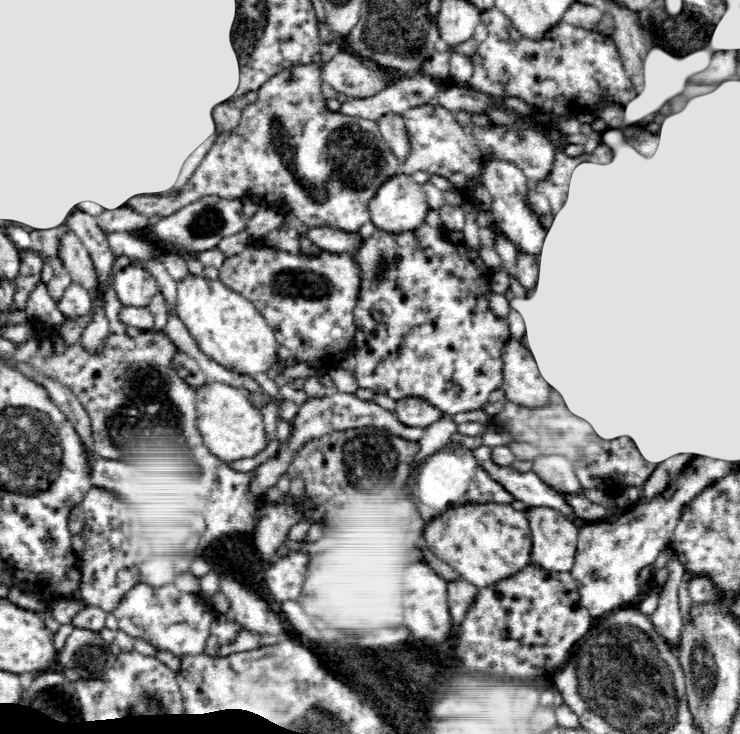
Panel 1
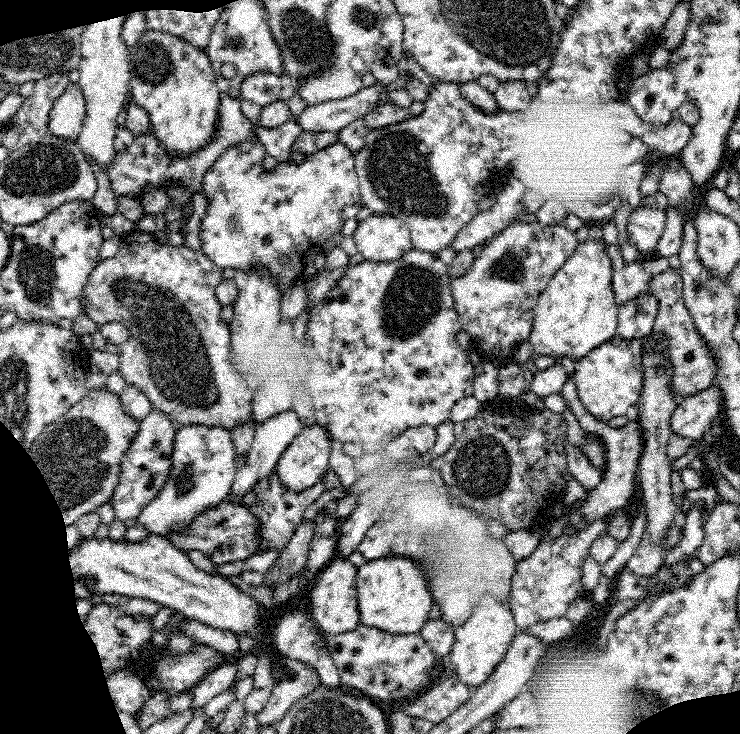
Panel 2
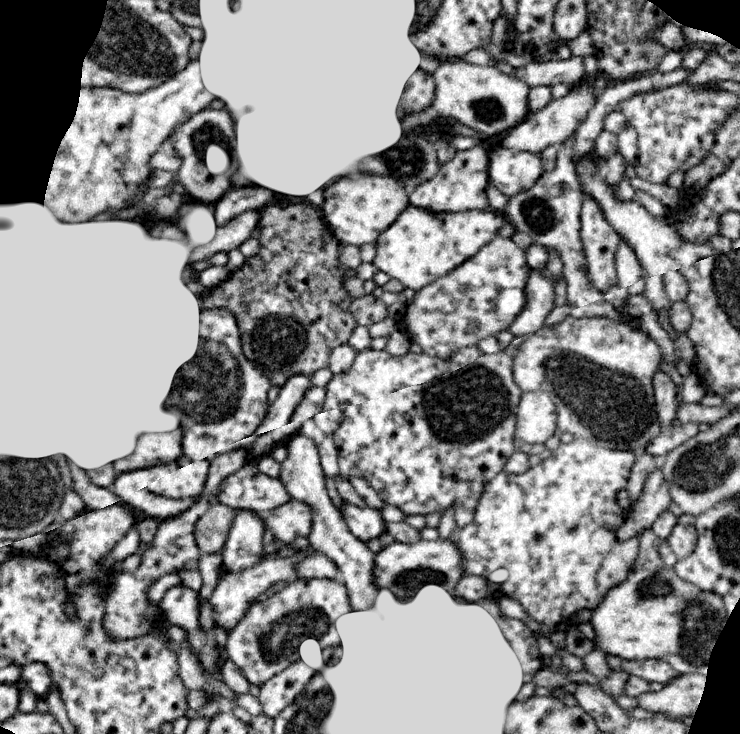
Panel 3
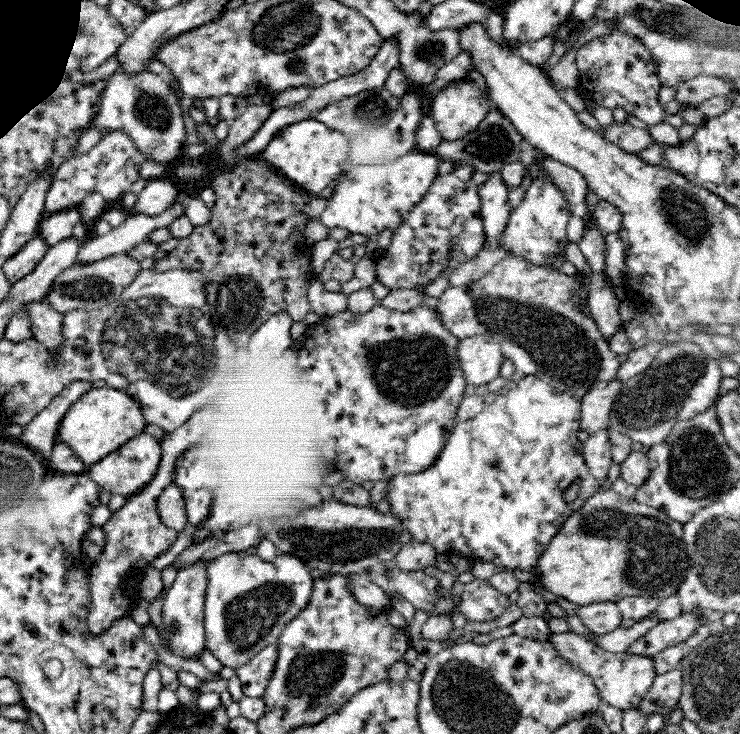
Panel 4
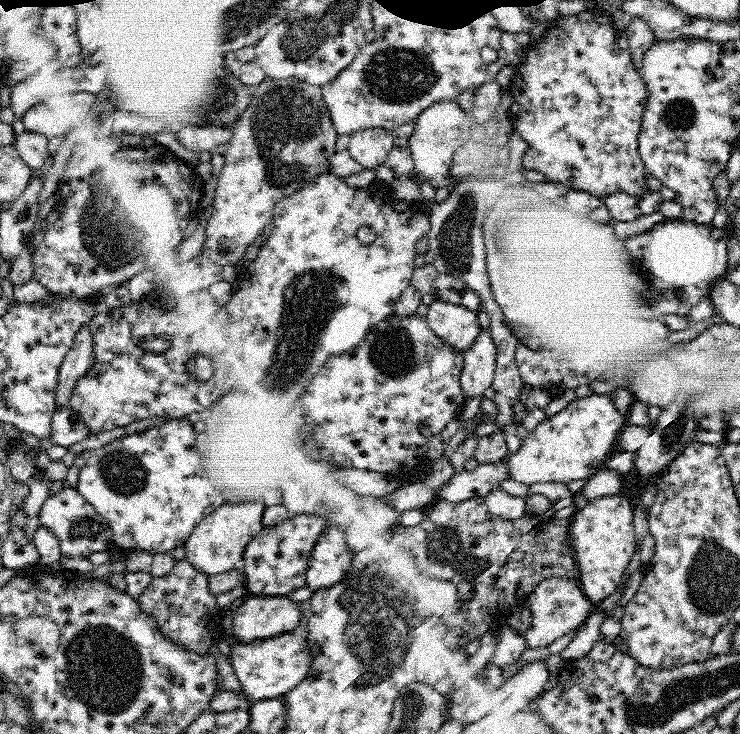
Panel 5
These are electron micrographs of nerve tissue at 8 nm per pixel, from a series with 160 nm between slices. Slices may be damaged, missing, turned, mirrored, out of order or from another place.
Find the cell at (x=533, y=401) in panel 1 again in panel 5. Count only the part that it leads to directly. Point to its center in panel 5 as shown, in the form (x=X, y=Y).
(x=218, y=541)

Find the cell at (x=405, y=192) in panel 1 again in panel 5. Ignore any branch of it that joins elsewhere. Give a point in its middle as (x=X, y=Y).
(x=458, y=326)

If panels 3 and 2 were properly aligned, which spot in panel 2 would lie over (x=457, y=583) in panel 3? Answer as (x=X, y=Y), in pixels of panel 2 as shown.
(x=224, y=320)

